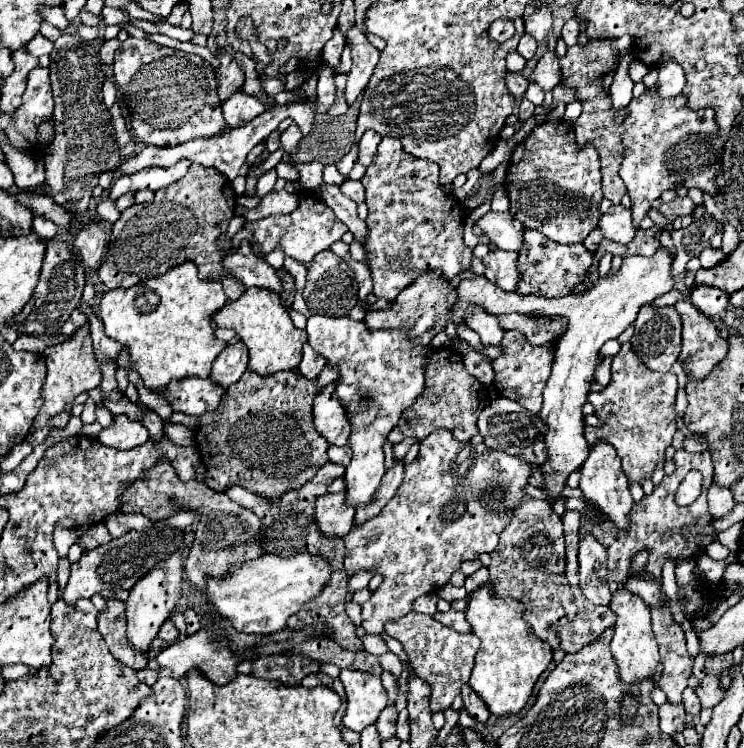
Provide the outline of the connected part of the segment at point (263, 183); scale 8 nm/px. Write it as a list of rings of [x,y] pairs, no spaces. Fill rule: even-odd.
[[[272,168],[272,170],[266,172],[266,174],[268,174],[270,180],[266,180],[266,176],[262,176],[262,178],[258,180],[258,186],[256,186],[256,188],[258,188],[258,198],[262,198],[264,194],[268,194],[268,192],[274,190],[274,184],[276,184],[276,178],[278,178],[278,176],[276,176],[276,170]]]

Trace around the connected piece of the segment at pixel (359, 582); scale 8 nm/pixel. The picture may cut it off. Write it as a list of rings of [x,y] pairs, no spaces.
[[[358,572],[358,574],[354,574],[350,580],[348,580],[348,590],[350,592],[358,592],[358,590],[362,590],[362,588],[366,588],[368,586],[368,582],[370,582],[370,572]]]

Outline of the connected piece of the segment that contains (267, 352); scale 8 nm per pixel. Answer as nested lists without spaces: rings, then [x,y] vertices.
[[[246,288],[238,300],[226,302],[218,312],[214,312],[212,320],[220,328],[236,330],[236,334],[248,348],[248,358],[250,358],[248,368],[258,374],[292,370],[302,360],[302,344],[306,342],[306,332],[298,330],[292,324],[288,310],[280,302],[278,292],[266,288]]]

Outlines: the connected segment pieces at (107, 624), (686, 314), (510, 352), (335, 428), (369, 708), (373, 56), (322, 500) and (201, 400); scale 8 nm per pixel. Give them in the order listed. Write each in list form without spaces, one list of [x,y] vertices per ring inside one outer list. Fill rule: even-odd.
[[[106,600],[106,608],[98,614],[98,630],[108,644],[110,652],[122,664],[140,670],[146,668],[148,660],[142,652],[134,650],[134,646],[126,638],[126,616],[124,616],[124,602],[120,600]]]
[[[688,300],[678,302],[676,310],[682,318],[682,352],[678,360],[682,360],[688,378],[704,380],[726,358],[728,342],[720,336],[712,320]]]
[[[508,330],[504,334],[504,340],[502,340],[500,348],[502,348],[504,356],[494,360],[494,364],[492,364],[492,368],[496,372],[494,384],[500,392],[500,396],[516,400],[518,404],[522,404],[530,412],[540,412],[542,390],[544,390],[546,380],[550,376],[550,366],[554,362],[554,354],[548,348],[532,346],[526,340],[526,336],[522,336],[522,332],[518,332],[518,330]]]
[[[328,384],[314,400],[314,426],[328,444],[346,446],[350,436],[350,420],[346,408],[336,396],[336,386]]]
[[[342,668],[340,680],[346,688],[346,712],[342,716],[342,724],[354,732],[360,732],[368,724],[374,724],[382,708],[386,708],[386,690],[380,676],[370,672]]]
[[[356,24],[346,32],[346,44],[352,50],[352,62],[354,62],[352,70],[348,72],[348,84],[346,84],[346,102],[352,104],[358,98],[358,94],[366,88],[378,64],[380,52],[368,42],[366,34],[362,34]]]
[[[336,478],[328,492],[316,498],[316,526],[322,536],[346,536],[346,532],[354,524],[354,508],[346,508],[344,504],[344,480]]]
[[[192,376],[186,380],[172,380],[164,390],[158,390],[156,394],[164,396],[174,412],[202,416],[204,412],[218,408],[220,398],[224,396],[224,388],[214,388],[208,378],[202,380]]]

